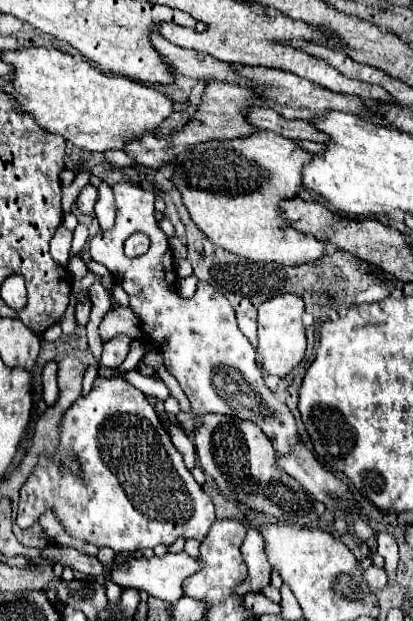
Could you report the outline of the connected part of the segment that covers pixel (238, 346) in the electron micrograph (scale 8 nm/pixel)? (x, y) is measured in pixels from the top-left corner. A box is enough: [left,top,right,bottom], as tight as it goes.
[90,183,300,455]

